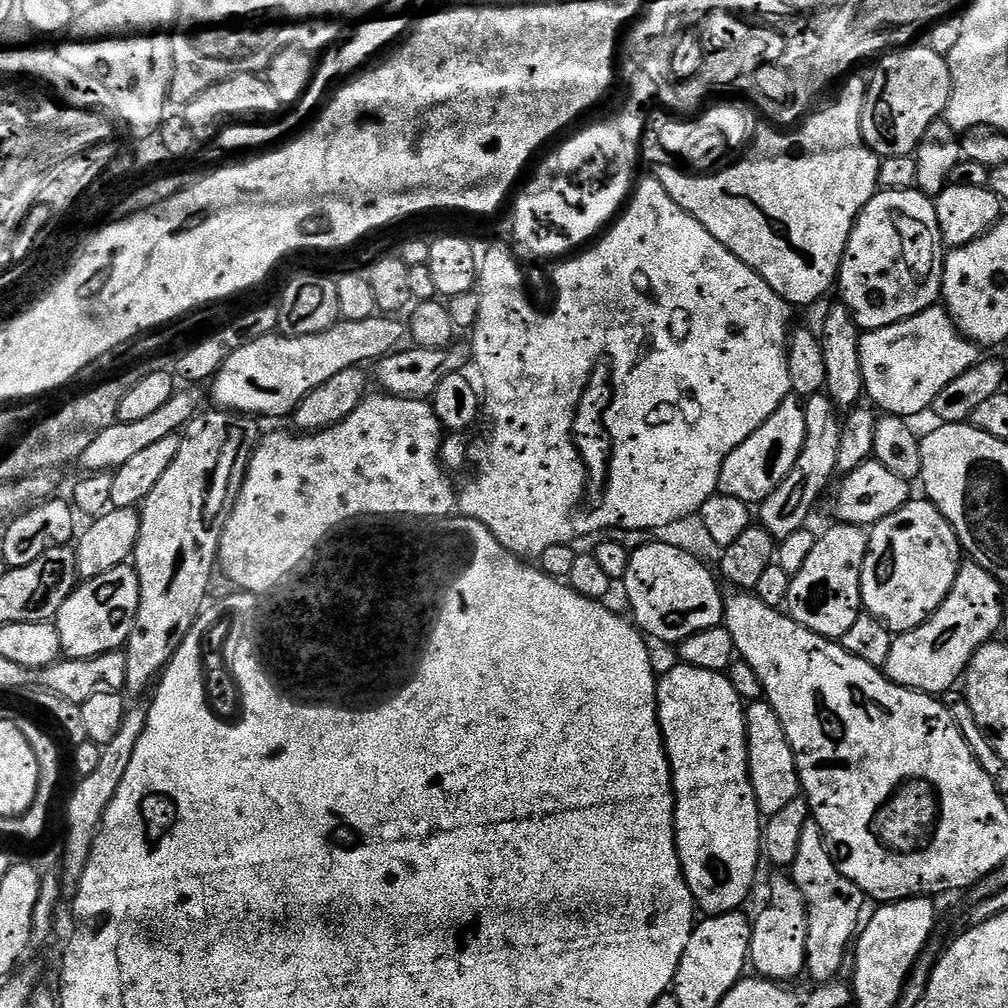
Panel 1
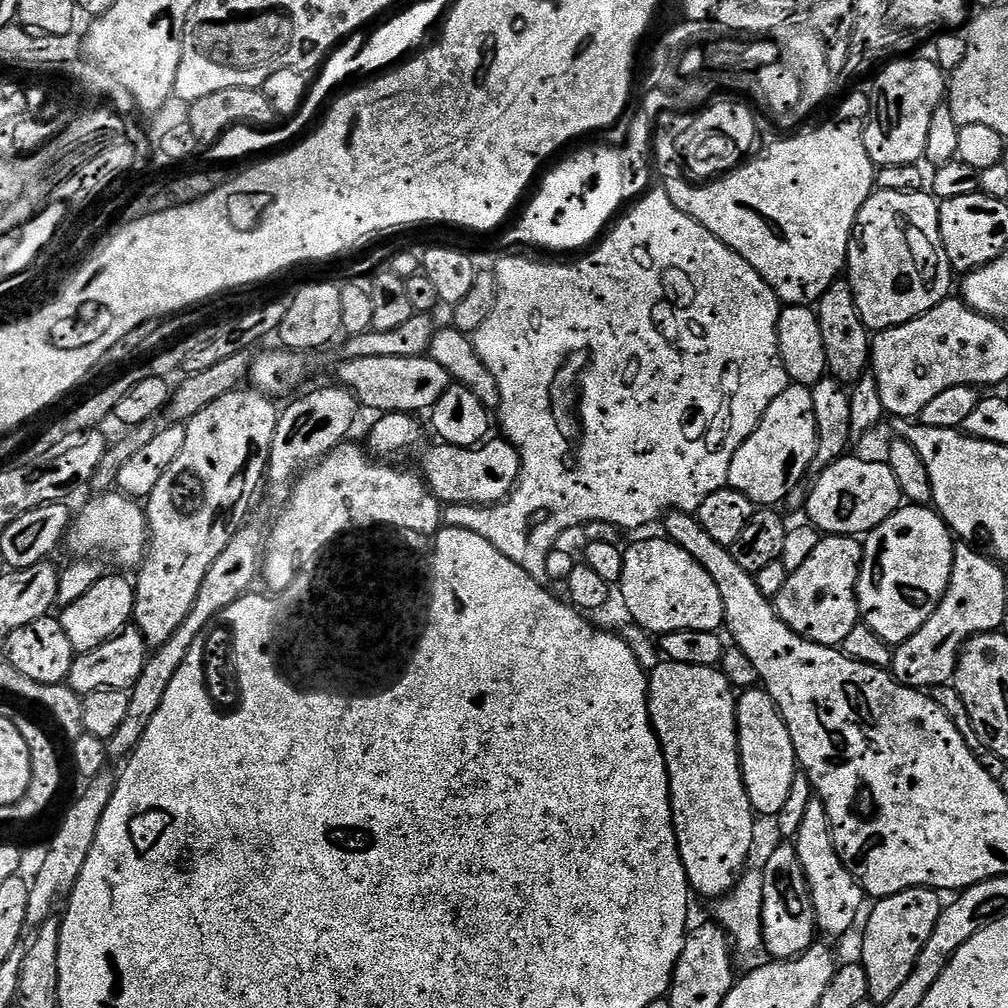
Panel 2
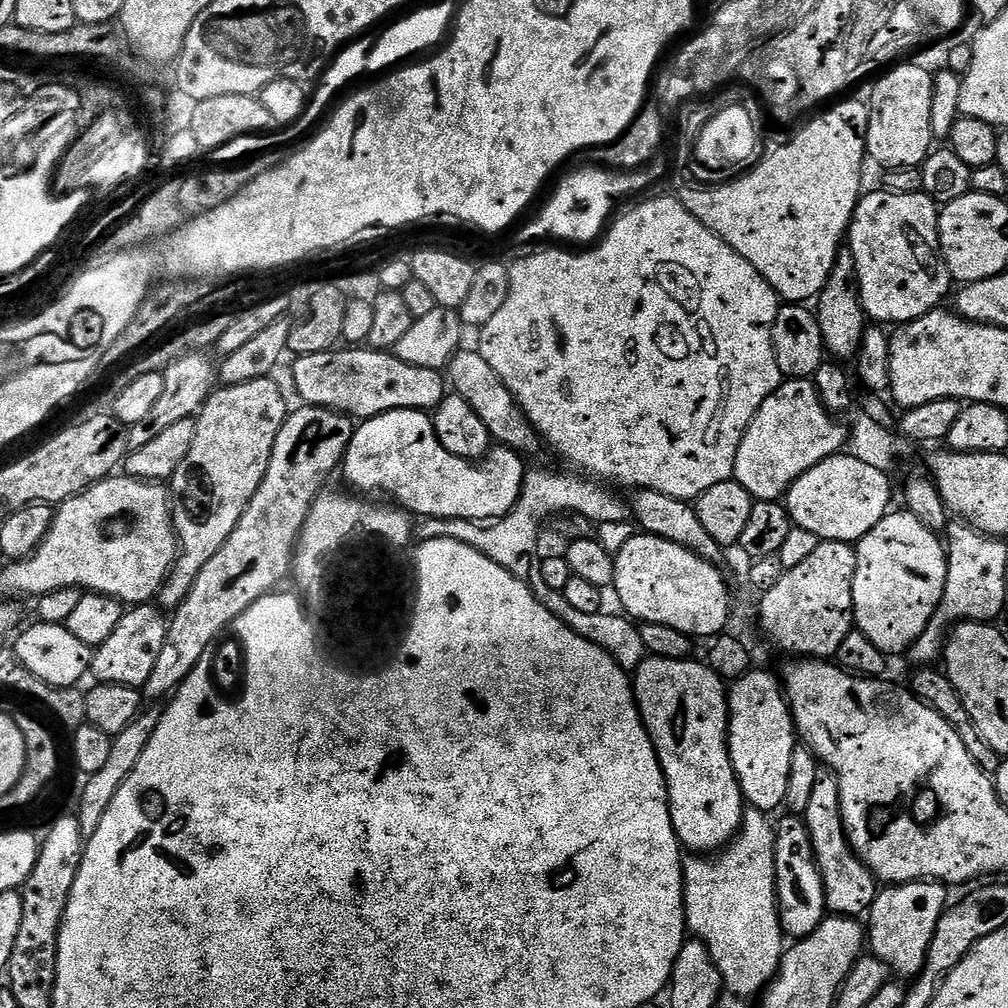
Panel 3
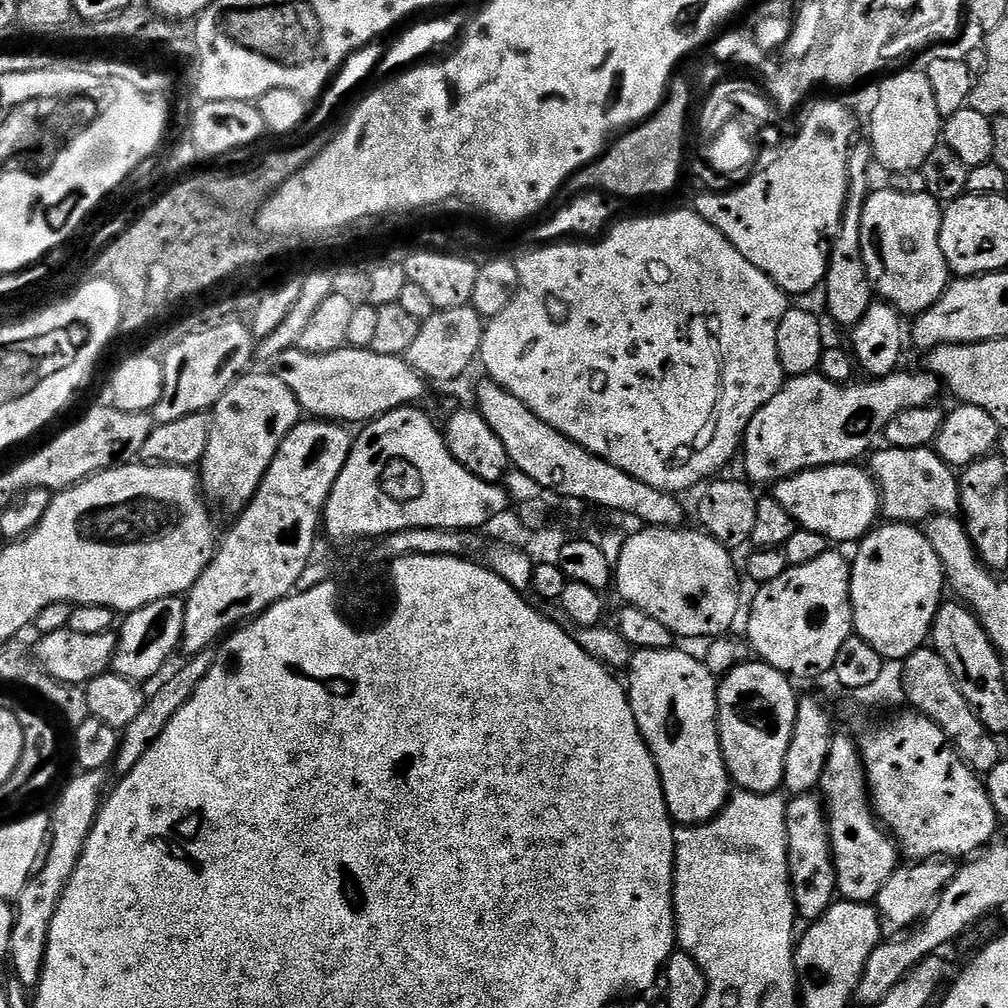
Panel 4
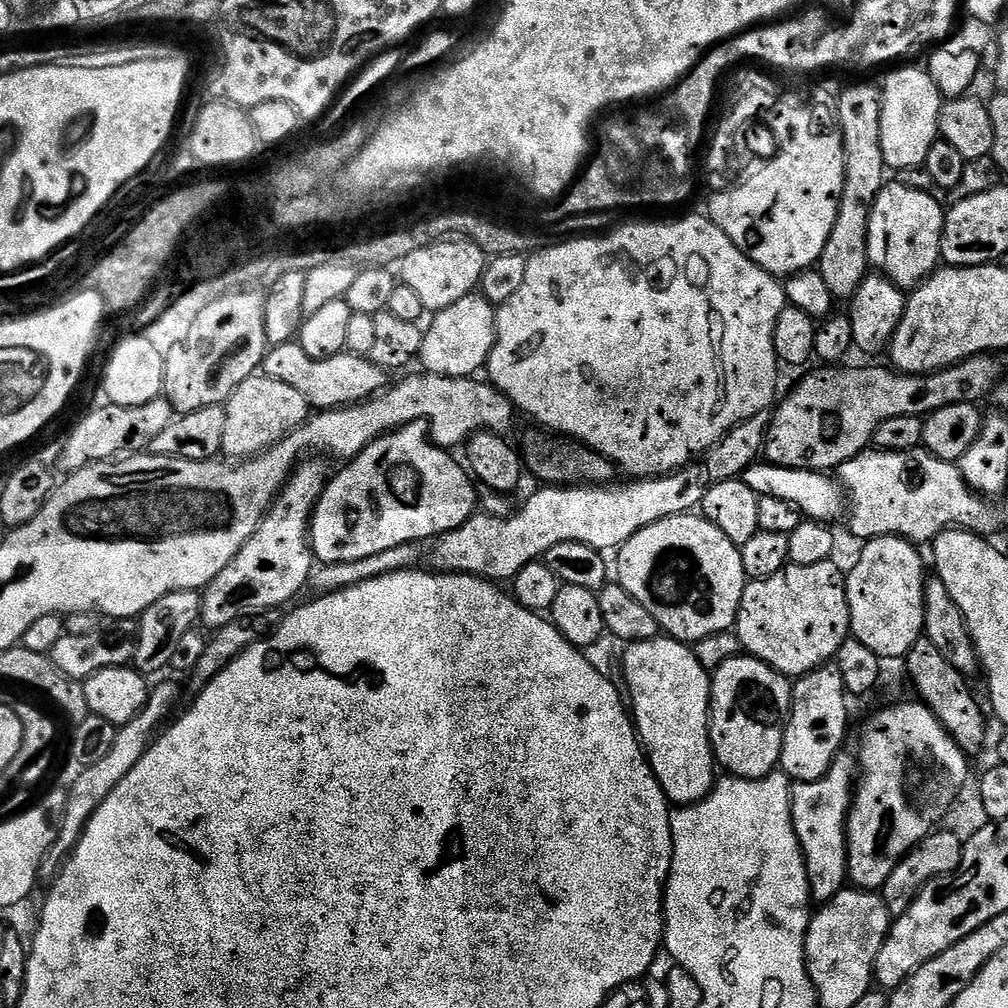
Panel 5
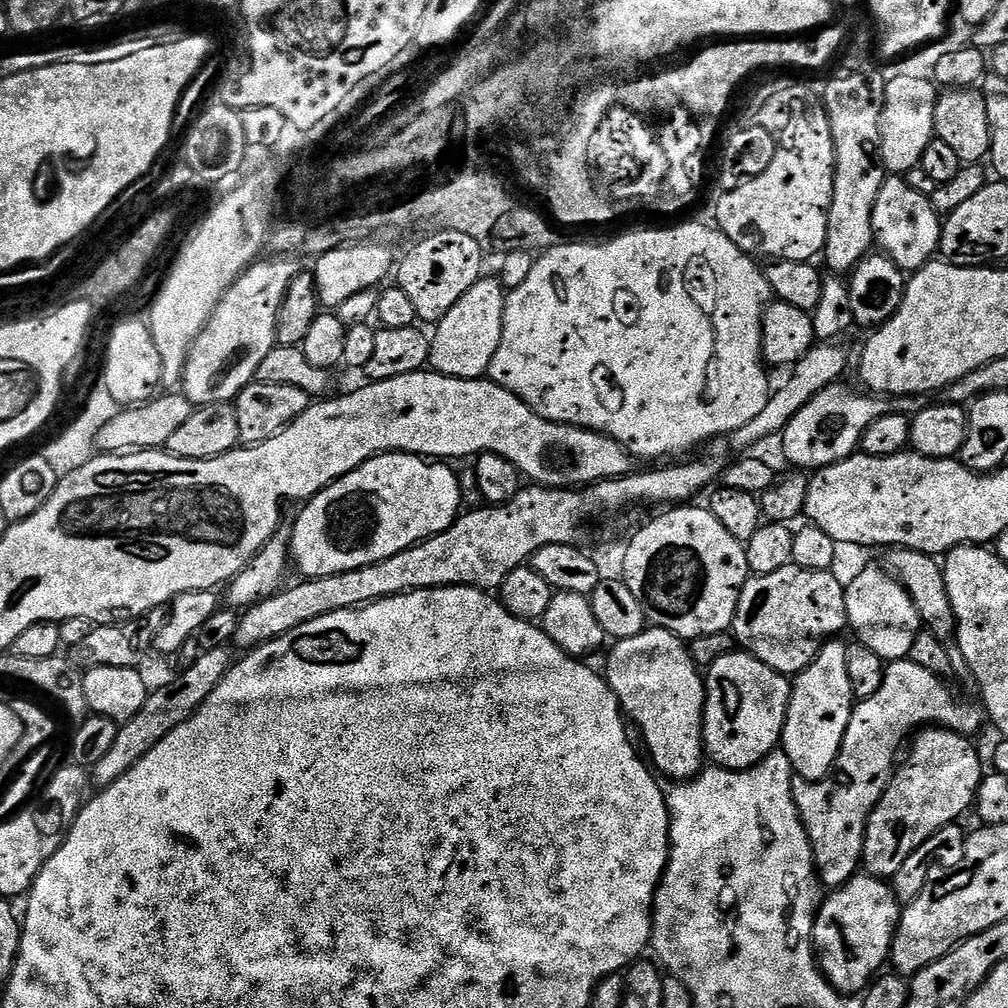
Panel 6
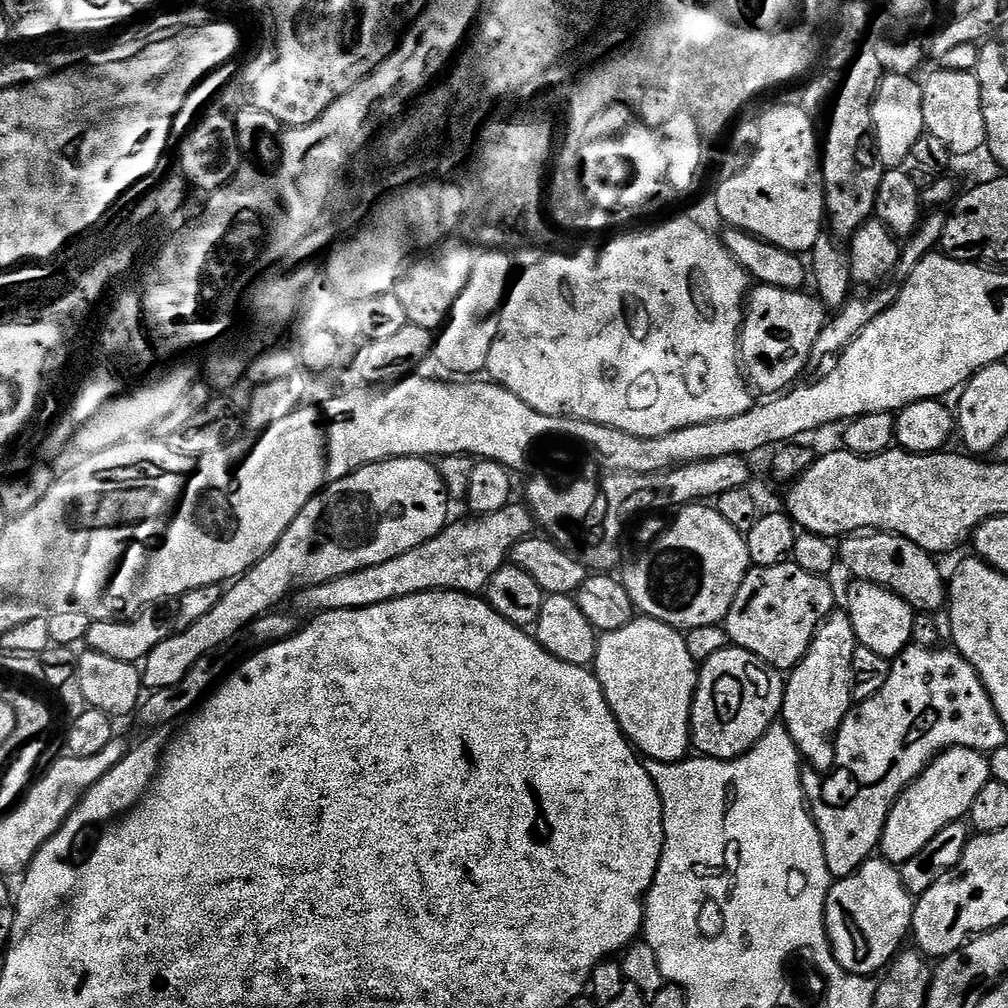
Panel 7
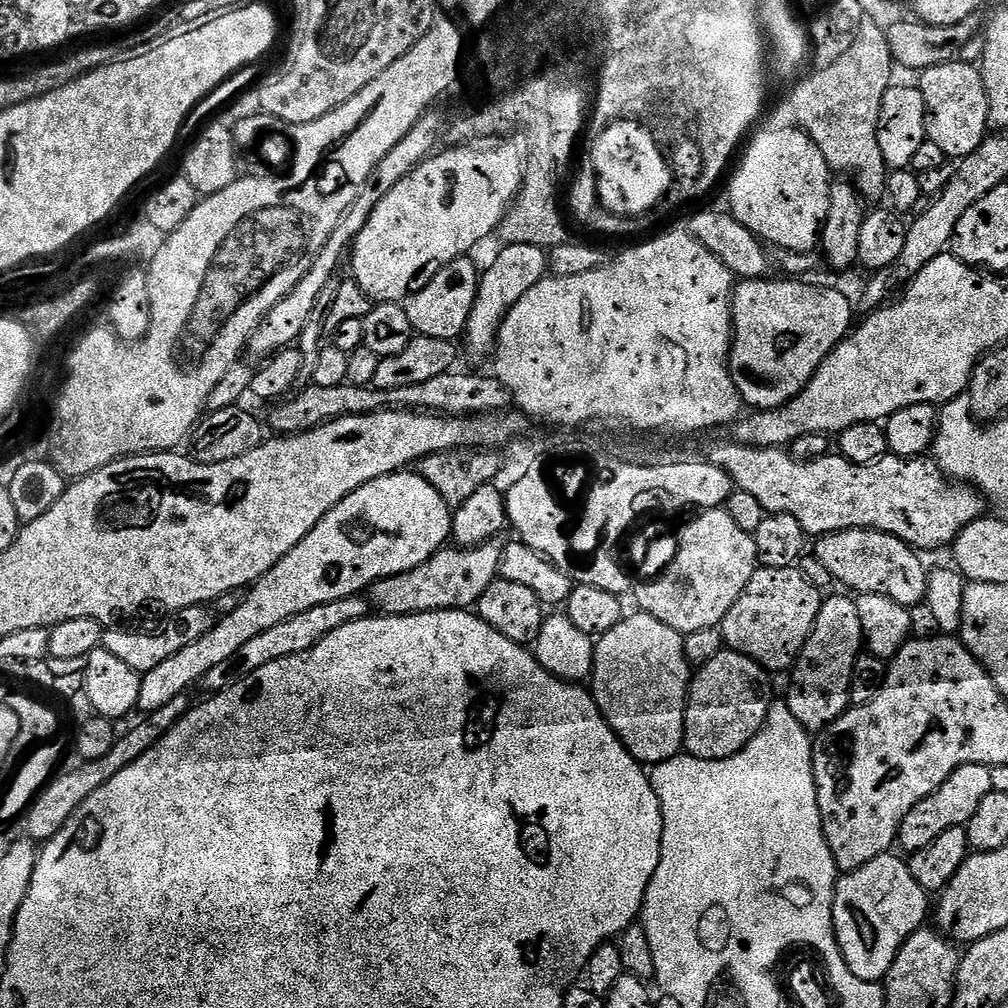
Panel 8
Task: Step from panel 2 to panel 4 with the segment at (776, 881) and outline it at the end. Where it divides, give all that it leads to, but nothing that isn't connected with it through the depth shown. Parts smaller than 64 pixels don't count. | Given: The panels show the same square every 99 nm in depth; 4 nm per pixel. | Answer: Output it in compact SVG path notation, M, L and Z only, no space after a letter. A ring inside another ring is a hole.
M816 794L792 796L786 803L786 842L788 873L796 915L801 921L819 920L837 899L836 871L832 861L832 843L828 834L828 817L821 797Z

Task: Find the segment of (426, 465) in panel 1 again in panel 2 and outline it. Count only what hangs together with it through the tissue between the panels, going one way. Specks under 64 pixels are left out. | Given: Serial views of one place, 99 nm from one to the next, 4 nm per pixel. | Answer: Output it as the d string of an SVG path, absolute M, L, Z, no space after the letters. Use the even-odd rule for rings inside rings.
M352 443L339 444L329 456L313 464L291 485L287 493L288 505L273 522L272 533L269 536L267 533L266 536L266 576L268 572L269 593L275 594L286 590L290 582L294 582L294 578L300 573L302 565L310 563L314 557L320 555L321 544L324 544L333 533L355 520L360 519L362 522L388 520L389 523L420 529L422 536L435 536L439 533L442 527L442 504L432 495L427 483L417 473L416 477L414 473L407 472L404 468L391 468L388 462L377 462L363 447L360 449L358 445Z

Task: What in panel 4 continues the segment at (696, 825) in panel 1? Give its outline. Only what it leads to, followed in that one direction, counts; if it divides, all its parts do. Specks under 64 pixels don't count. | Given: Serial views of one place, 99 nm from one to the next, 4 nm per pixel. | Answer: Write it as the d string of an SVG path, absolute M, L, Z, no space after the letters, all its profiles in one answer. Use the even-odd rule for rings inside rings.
M675 647L667 648L666 650L636 650L631 653L631 664L626 669L626 687L628 689L628 701L634 710L634 722L638 722L638 730L642 734L642 738L646 742L646 746L650 750L650 754L654 758L654 762L658 766L658 774L662 782L662 790L666 798L666 806L671 814L673 821L677 825L687 826L690 824L705 824L708 820L713 820L718 813L724 809L730 795L730 777L726 770L726 762L722 754L722 746L720 745L720 727L716 721L718 714L718 698L716 690L718 687L717 677L710 674L710 670L706 667L703 659L691 656L688 652L676 652Z

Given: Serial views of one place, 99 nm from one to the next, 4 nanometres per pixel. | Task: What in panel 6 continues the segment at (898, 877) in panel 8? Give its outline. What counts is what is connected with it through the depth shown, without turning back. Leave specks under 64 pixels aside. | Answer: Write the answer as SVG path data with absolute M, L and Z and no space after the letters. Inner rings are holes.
M857 874L844 885L835 889L832 896L821 903L816 913L816 925L812 931L814 951L818 957L820 971L835 986L838 992L860 994L872 983L881 971L883 964L889 963L892 954L892 939L896 937L896 928L900 924L902 906L892 893L891 883L879 876Z

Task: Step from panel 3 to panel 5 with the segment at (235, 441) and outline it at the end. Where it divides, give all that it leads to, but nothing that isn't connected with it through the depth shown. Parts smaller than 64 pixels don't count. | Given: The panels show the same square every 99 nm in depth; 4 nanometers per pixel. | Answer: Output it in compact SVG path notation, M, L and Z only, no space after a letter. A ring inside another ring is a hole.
M254 374L243 380L230 394L230 398L224 401L222 407L226 414L226 426L222 433L220 450L225 457L233 456L228 458L236 462L243 462L263 454L267 448L273 448L279 440L296 431L310 416L310 405L306 398L302 398L302 394L298 394L298 390L294 390L294 386L286 386L286 382L274 382L274 378L263 374Z

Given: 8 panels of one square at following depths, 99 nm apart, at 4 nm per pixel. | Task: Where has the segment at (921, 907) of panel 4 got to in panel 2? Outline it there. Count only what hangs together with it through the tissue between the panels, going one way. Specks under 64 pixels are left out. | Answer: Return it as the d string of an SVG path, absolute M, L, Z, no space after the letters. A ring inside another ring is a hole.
M907 888L905 892L899 892L893 896L885 896L877 899L876 904L867 913L864 924L864 941L860 944L859 963L864 965L866 978L868 979L868 999L873 1005L884 1005L891 996L902 987L902 982L910 978L910 970L914 970L914 962L918 962L918 954L922 954L922 946L934 934L934 922L938 922L938 914L942 907L941 893L930 888Z

